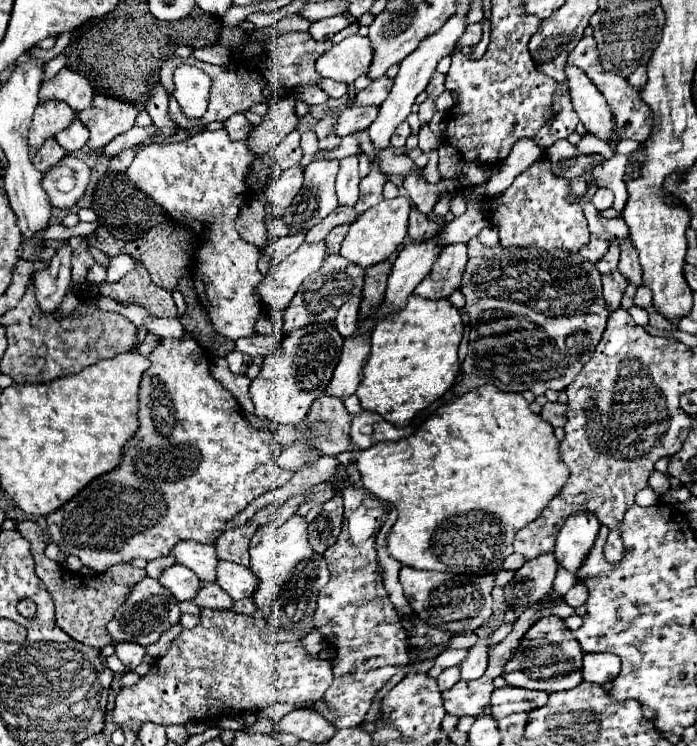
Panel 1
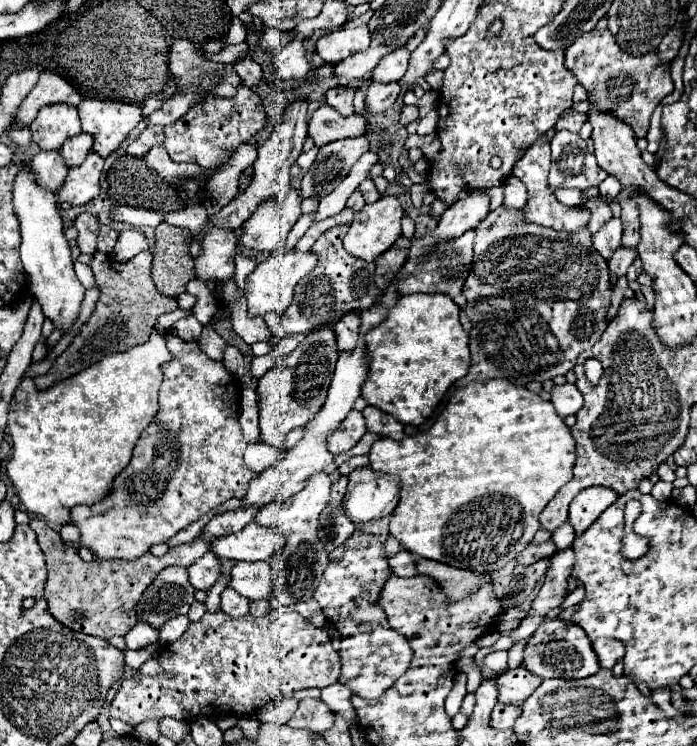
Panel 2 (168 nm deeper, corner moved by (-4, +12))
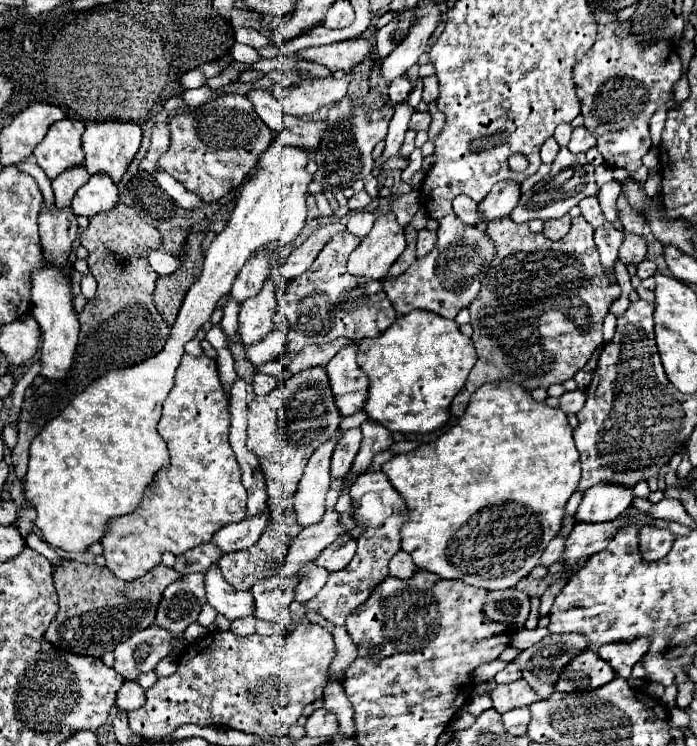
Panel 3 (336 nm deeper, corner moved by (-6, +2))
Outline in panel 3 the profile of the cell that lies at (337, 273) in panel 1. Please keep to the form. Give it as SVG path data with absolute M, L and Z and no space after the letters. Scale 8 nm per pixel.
M346 232L336 234L318 254L316 262L300 274L298 278L290 280L282 298L280 298L280 312L288 318L288 344L286 348L290 354L296 354L308 344L332 342L340 336L350 340L362 340L376 334L382 334L394 320L394 308L384 294L382 282L372 278L356 278L348 274L346 260L350 252L360 244L360 238Z

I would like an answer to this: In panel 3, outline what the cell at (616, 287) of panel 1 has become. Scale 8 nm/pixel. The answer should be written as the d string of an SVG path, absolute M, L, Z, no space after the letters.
M628 234L620 246L620 252L618 252L618 258L624 266L628 264L640 264L644 258L646 258L646 238L640 238L636 234Z

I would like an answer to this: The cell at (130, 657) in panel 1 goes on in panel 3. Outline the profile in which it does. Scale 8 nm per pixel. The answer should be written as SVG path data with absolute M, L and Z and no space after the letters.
M148 626L132 634L126 642L118 644L114 668L126 678L136 680L142 672L154 670L154 666L168 654L172 654L172 636L160 626Z

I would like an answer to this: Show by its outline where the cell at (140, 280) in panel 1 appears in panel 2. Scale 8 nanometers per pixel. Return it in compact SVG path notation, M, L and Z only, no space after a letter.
M102 252L82 254L78 260L92 268L92 272L96 276L96 286L100 290L100 298L96 302L92 316L86 320L86 324L74 336L72 344L56 358L54 366L44 376L38 376L34 380L38 390L46 390L60 380L72 378L74 374L82 372L84 368L92 366L94 362L102 360L108 354L126 352L138 344L144 344L150 338L158 316L174 312L178 308L176 300L160 294L152 282L152 276L150 276L152 252L142 252L128 262L116 262Z

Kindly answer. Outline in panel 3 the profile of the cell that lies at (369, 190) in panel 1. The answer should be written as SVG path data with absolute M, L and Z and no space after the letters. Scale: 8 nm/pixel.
M360 190L360 192L356 192L356 194L348 200L348 208L350 208L352 212L358 212L358 210L364 210L370 202L372 202L372 198L368 196L368 192L366 192L366 190Z

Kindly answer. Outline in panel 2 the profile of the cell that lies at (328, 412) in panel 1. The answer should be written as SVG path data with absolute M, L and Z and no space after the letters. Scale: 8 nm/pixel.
M350 410L348 418L346 418L339 428L336 428L330 434L328 440L328 448L334 456L348 452L352 446L356 446L356 442L366 434L366 426L364 426L364 416L358 410Z

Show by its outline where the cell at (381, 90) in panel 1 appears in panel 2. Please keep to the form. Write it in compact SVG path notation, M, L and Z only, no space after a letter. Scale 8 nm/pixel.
M406 46L396 48L390 52L390 56L382 58L378 66L372 72L374 82L388 82L388 80L400 80L406 72L406 64L410 60L410 50Z

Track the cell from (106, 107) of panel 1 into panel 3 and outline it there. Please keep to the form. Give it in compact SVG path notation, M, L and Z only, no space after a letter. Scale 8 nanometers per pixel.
M106 120L106 122L88 122L86 130L82 134L82 148L86 154L86 170L88 174L104 172L108 174L114 182L122 178L126 168L130 166L134 154L140 148L142 140L142 128L136 122L118 122L118 120Z

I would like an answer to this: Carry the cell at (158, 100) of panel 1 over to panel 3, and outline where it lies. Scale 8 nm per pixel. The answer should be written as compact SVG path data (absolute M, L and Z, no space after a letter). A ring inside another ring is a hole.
M238 94L218 96L212 100L212 106L194 114L176 114L168 126L170 148L164 156L160 156L158 166L180 180L188 190L196 192L206 204L224 198L232 188L242 184L242 180L256 168L262 152L274 140L272 130L260 122L252 102ZM204 128L212 134L212 146L204 140Z

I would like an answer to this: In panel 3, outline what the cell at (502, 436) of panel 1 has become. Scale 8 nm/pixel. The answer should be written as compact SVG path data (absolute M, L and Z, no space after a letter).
M496 382L496 384L484 384L480 390L476 390L470 398L470 404L462 418L446 430L436 442L432 444L422 444L420 448L406 452L406 454L396 454L390 458L386 464L382 464L382 472L388 476L390 484L402 494L408 506L408 522L402 526L400 536L402 536L402 550L408 552L414 560L414 564L426 572L438 574L442 578L458 578L464 580L466 584L474 584L486 590L506 590L518 584L538 562L540 554L546 548L546 544L556 536L556 532L562 526L564 520L564 506L568 498L576 492L578 482L580 482L580 462L578 462L578 450L572 438L572 428L566 420L566 414L560 408L550 408L542 402L536 402L530 392L526 392L522 386L516 386L512 382Z

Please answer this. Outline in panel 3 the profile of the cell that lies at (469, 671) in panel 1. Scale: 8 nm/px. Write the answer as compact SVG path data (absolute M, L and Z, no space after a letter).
M508 664L508 666L506 666L506 670L504 670L504 672L500 672L494 680L504 684L504 682L512 682L512 680L516 680L516 678L520 678L520 668L518 668L518 666L514 666L514 664Z

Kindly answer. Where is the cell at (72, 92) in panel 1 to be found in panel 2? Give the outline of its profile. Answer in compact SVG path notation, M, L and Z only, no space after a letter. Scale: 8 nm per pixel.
M42 72L38 84L30 90L30 94L18 106L14 120L16 120L18 128L26 128L36 120L36 114L40 108L44 108L48 104L60 104L60 102L78 106L80 100L82 100L82 96L66 78L62 78L60 74L54 74L54 72Z

